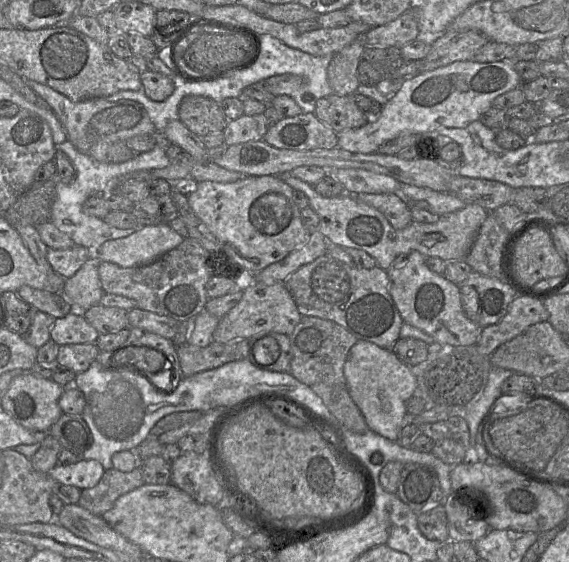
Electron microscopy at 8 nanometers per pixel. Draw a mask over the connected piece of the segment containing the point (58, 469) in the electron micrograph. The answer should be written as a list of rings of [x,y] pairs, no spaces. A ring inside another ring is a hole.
[[[81,458],[74,464],[57,464],[47,474],[55,482],[83,490],[97,485],[104,471],[105,469],[99,461]]]

